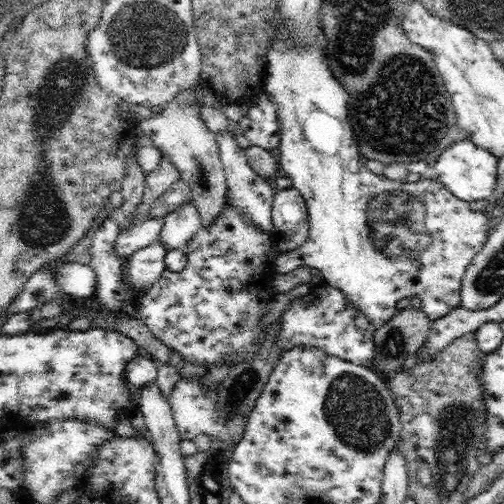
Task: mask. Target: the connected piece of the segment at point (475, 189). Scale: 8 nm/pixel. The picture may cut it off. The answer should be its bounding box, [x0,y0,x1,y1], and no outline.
[433,139,498,202]

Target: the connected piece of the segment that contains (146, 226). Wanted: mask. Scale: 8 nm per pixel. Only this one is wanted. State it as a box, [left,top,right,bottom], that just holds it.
[113,216,163,260]

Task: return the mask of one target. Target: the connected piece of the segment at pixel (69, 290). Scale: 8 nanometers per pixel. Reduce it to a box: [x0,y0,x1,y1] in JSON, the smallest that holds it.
[54,261,98,300]

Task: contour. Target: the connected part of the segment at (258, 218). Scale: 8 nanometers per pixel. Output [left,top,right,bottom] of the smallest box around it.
[216,132,276,235]

